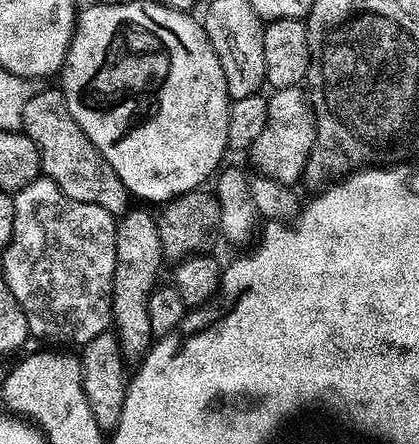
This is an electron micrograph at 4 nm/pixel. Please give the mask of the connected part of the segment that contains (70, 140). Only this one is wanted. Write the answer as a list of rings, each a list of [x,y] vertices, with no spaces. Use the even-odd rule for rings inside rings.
[[[58,87],[47,88],[44,92],[43,89],[36,90],[29,102],[25,102],[22,131],[26,132],[27,137],[37,146],[42,175],[57,182],[57,186],[66,196],[77,202],[101,206],[101,210],[116,218],[125,215],[132,207],[133,197],[128,192],[125,182],[117,178],[113,166],[105,162],[97,146],[89,142],[85,130],[77,126]]]

